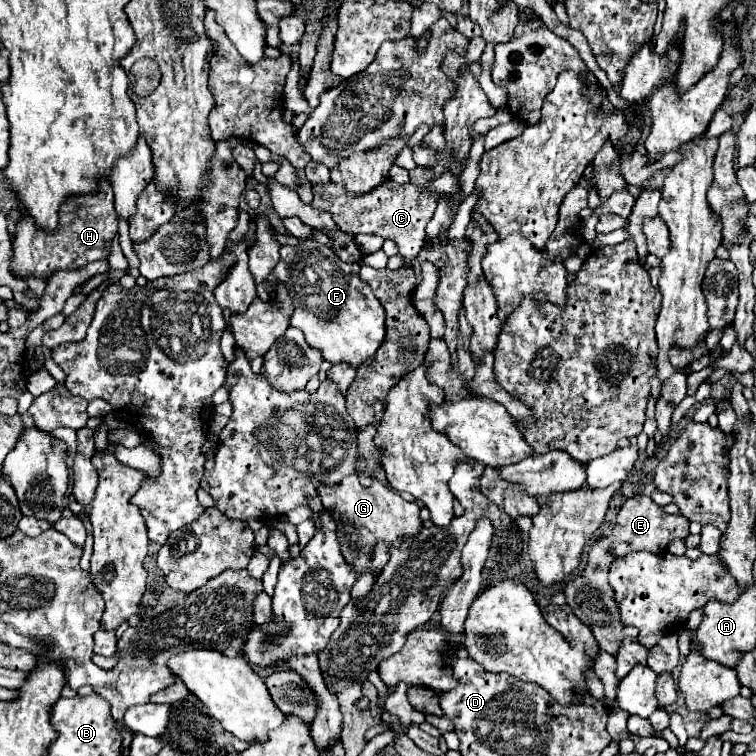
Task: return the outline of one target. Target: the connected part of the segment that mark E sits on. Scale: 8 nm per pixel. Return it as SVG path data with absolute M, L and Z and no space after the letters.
M636 494L632 498L628 498L624 502L624 506L620 508L618 512L618 522L614 526L614 530L600 538L588 552L588 566L586 570L566 582L564 586L564 594L566 594L566 600L568 600L568 606L572 608L572 612L578 616L580 622L584 622L586 626L592 628L594 632L594 638L596 642L600 644L600 648L608 654L616 654L620 650L620 644L624 638L632 636L636 638L638 636L638 630L636 628L628 628L620 622L620 614L618 614L618 604L614 602L614 592L608 584L608 568L610 564L624 556L624 554L630 554L630 552L640 552L640 550L648 550L648 552L654 552L654 554L662 554L666 552L668 544L674 540L674 538L686 538L690 532L688 532L688 526L690 522L684 518L684 516L670 516L664 512L662 506L658 506L650 496L642 496L642 494Z

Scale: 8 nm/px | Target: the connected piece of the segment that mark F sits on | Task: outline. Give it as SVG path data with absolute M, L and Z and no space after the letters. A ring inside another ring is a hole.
M310 238L296 246L282 246L280 262L270 272L268 280L276 286L280 280L286 282L288 290L294 294L294 314L292 326L300 328L306 342L320 350L330 364L346 362L352 368L360 368L366 360L372 360L386 336L386 312L374 292L360 282L360 264L340 262L332 250L318 250ZM318 272L318 280L310 280L308 274Z

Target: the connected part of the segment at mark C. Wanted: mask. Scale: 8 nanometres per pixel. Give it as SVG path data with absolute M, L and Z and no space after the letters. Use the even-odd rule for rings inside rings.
M444 172L444 174L436 176L432 182L428 182L428 188L426 186L424 188L418 188L414 184L396 184L394 180L386 180L384 186L380 186L378 190L374 190L370 194L360 194L360 196L354 196L354 198L346 196L344 188L338 186L338 184L332 184L332 182L330 184L316 184L312 190L314 190L314 206L318 210L330 212L334 222L342 232L352 235L372 234L382 236L384 240L394 240L396 246L398 246L398 250L400 250L400 256L404 260L404 266L402 268L412 268L412 258L420 252L420 248L424 244L426 224L432 220L432 214L434 214L434 210L438 206L438 198L442 194L454 194L454 192L458 192L460 190L460 180L452 172L450 174Z

